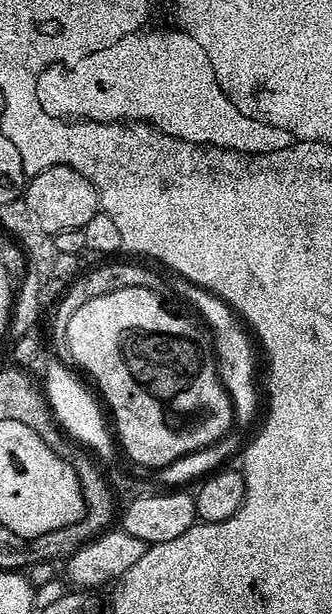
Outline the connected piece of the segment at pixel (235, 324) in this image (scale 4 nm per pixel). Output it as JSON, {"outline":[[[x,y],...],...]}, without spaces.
{"outline":[[[177,278],[175,282],[177,293],[186,302],[193,303],[196,306],[197,312],[195,311],[195,314],[206,324],[207,330],[214,340],[214,354],[220,372],[220,382],[232,396],[232,413],[235,426],[237,428],[252,426],[252,428],[255,428],[262,415],[262,391],[261,388],[260,391],[256,388],[256,359],[252,356],[254,343],[249,332],[242,326],[236,312],[228,304],[222,302],[215,293],[208,291],[205,287],[200,287],[196,283],[191,283],[189,279]]]}

